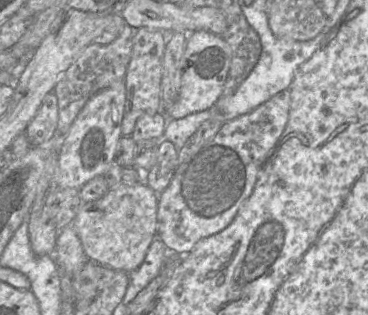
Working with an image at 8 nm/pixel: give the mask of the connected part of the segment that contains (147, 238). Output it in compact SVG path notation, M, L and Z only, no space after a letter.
M120 183L99 200L82 203L71 225L76 231L88 260L116 271L131 273L139 268L154 241L158 238L159 194L148 185Z

